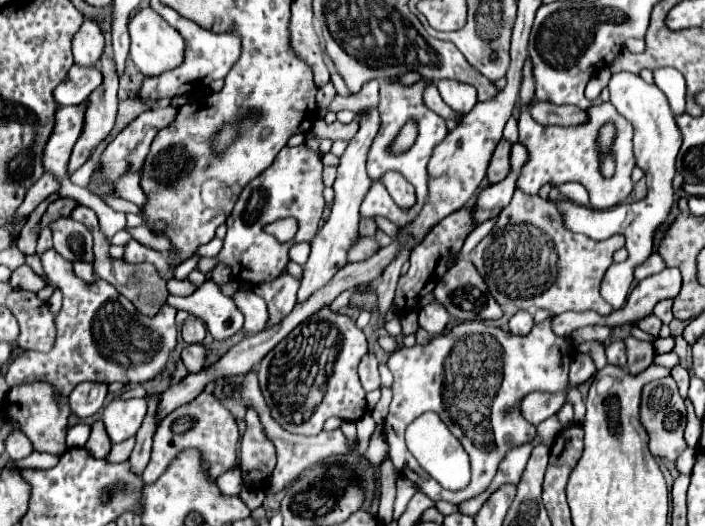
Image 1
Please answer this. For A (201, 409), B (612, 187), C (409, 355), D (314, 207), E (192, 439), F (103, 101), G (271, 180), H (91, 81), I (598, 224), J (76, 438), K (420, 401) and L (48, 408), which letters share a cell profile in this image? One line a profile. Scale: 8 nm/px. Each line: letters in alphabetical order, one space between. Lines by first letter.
A E
B
C K
D G
F
H
I
J
L

